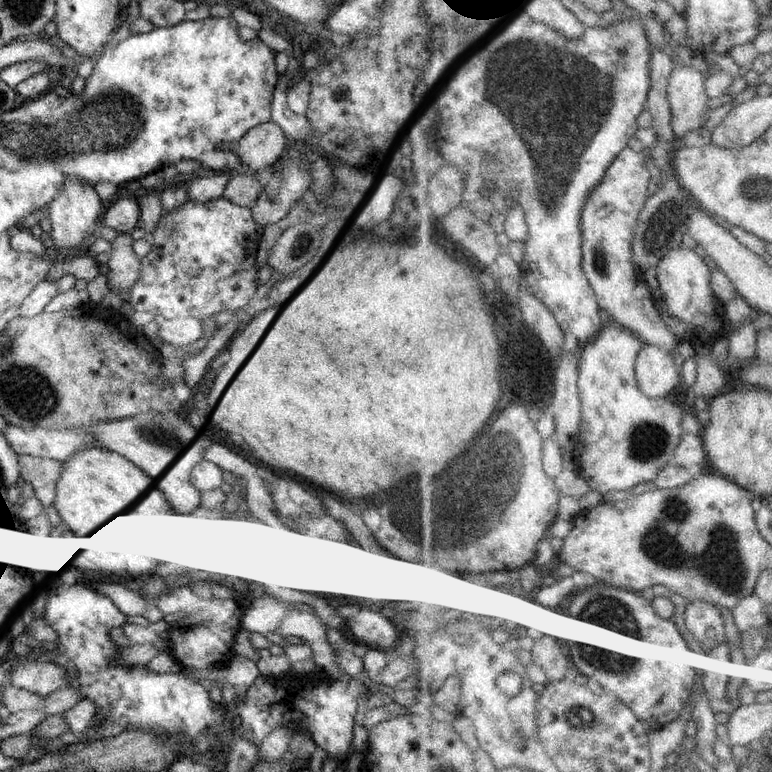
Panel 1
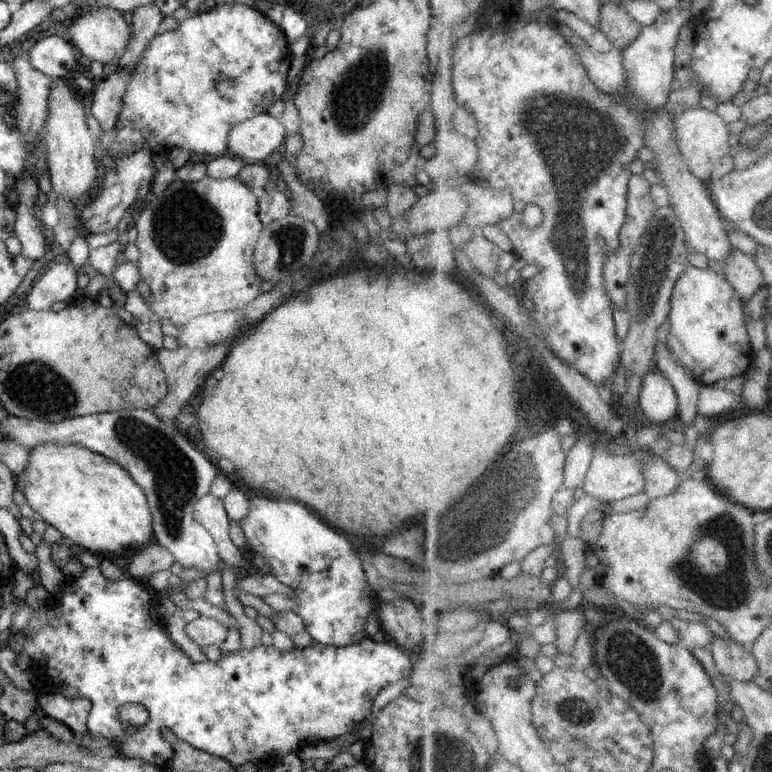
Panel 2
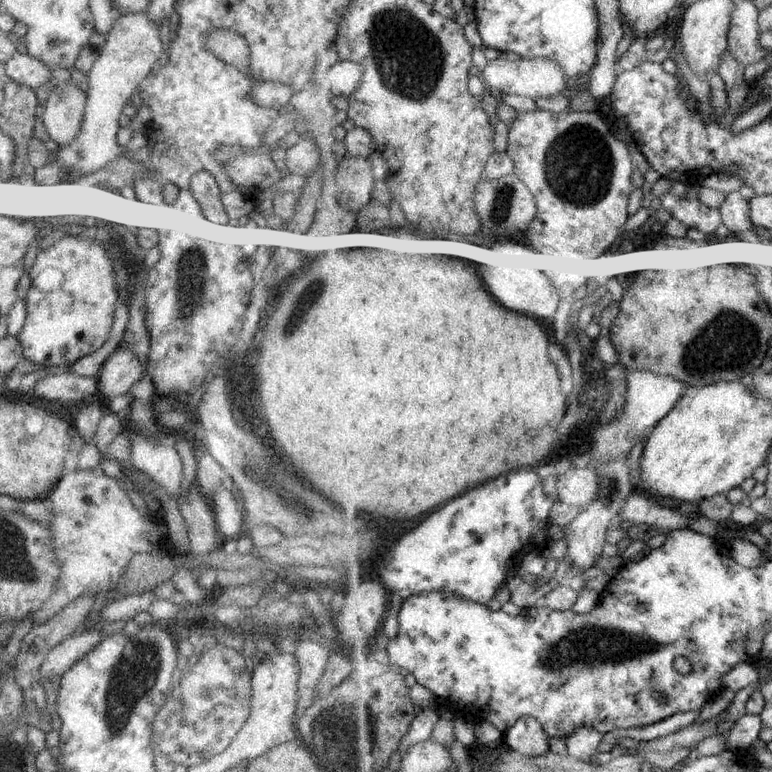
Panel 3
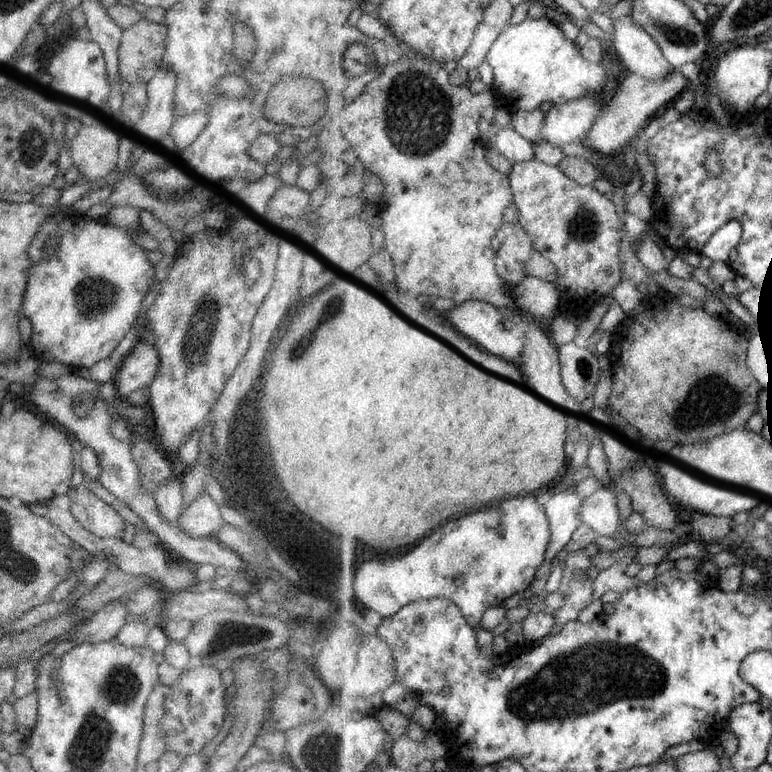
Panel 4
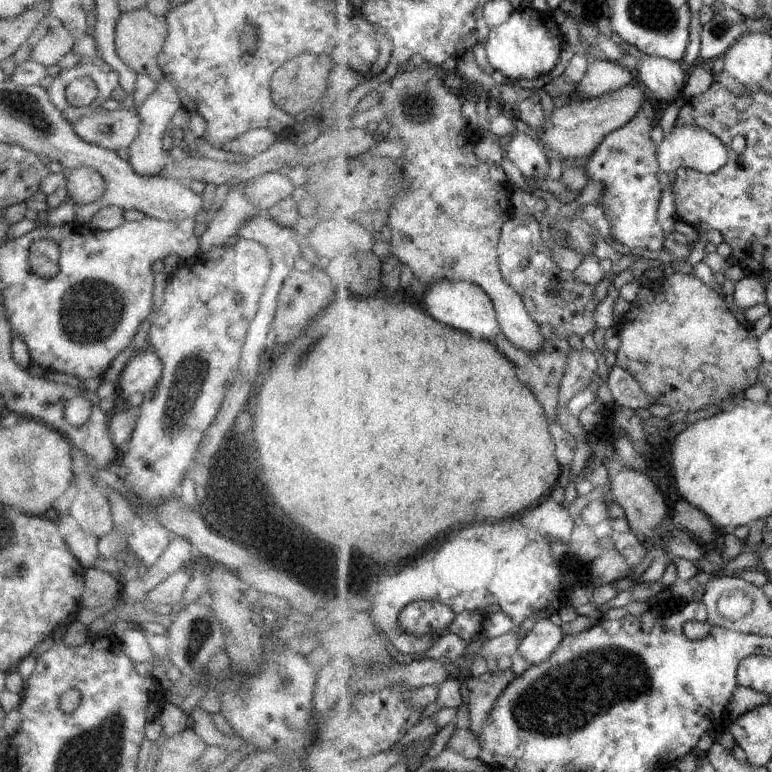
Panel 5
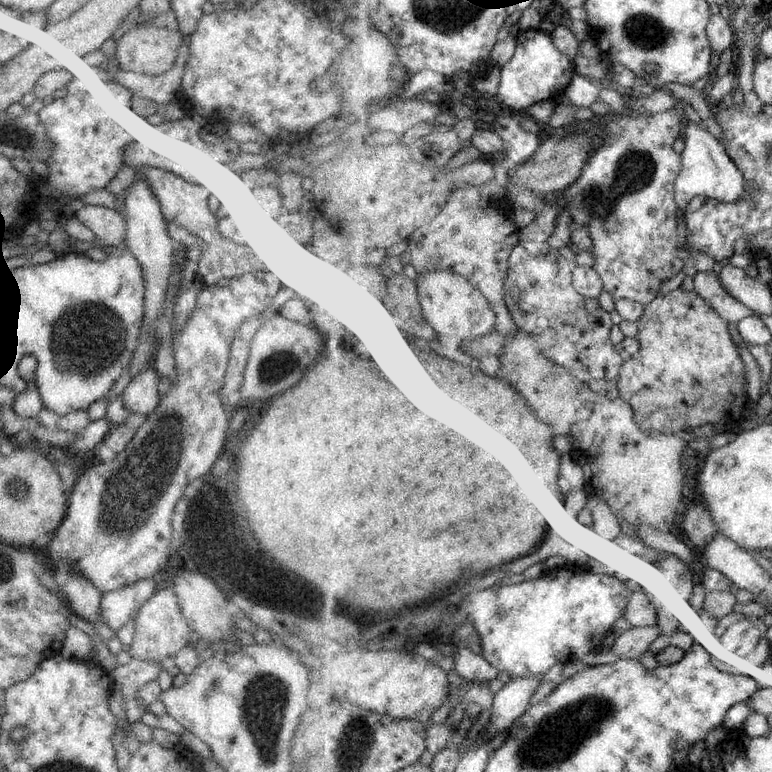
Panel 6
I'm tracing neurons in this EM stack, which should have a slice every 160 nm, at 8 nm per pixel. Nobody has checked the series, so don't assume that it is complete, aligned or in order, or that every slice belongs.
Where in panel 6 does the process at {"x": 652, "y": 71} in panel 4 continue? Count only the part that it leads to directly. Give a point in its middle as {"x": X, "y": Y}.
{"x": 707, "y": 170}

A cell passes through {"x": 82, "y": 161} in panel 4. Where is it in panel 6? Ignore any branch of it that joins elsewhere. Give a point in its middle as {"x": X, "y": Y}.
{"x": 108, "y": 226}

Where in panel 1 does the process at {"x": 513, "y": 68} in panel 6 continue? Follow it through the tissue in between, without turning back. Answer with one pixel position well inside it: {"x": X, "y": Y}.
{"x": 184, "y": 92}

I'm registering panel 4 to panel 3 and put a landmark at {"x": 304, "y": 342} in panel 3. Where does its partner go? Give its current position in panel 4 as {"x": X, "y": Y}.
{"x": 314, "y": 357}

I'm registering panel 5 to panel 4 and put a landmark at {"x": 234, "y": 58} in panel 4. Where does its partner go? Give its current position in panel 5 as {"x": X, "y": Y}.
{"x": 240, "y": 46}

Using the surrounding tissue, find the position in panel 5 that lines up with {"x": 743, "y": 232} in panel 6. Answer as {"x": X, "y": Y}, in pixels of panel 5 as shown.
{"x": 731, "y": 200}

